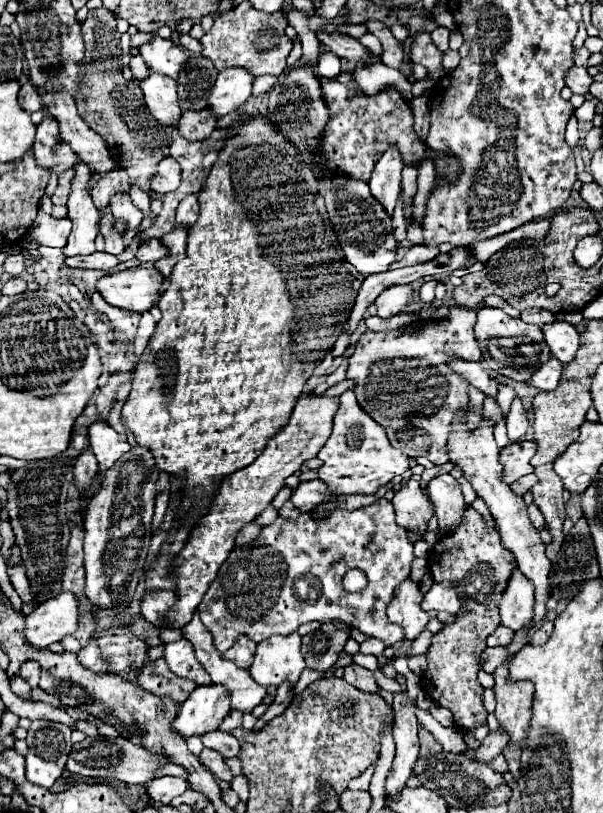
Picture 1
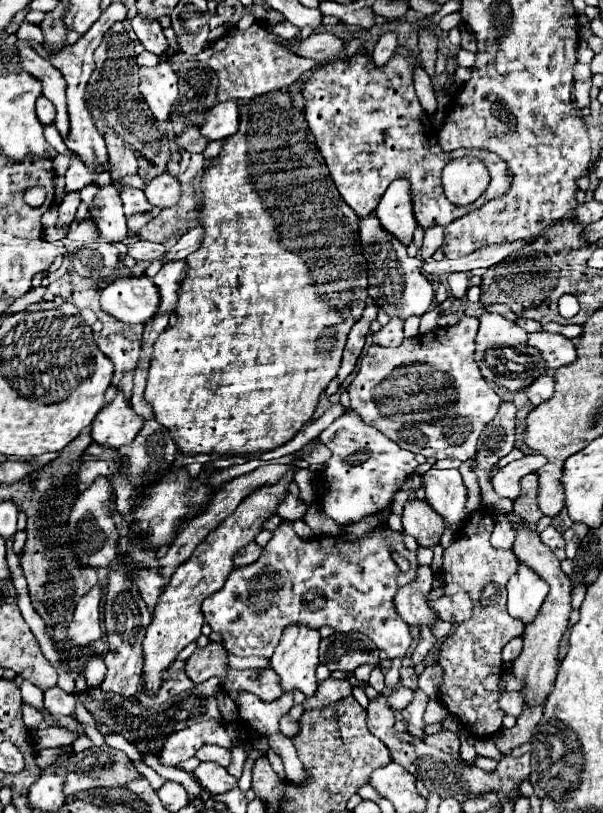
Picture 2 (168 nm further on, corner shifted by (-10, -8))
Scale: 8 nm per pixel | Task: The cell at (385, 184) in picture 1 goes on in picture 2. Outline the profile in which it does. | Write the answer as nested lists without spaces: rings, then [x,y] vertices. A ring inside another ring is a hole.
[[[401,177],[395,179],[385,195],[381,197],[377,209],[375,209],[381,225],[389,229],[389,233],[397,235],[405,245],[411,243],[413,231],[415,231],[415,217],[413,217],[413,201],[411,201],[411,183],[409,179]]]

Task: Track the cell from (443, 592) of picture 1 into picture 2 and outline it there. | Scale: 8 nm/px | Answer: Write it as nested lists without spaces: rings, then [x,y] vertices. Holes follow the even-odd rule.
[[[459,591],[455,595],[443,595],[437,601],[431,601],[431,607],[439,613],[443,621],[449,623],[463,623],[471,617],[471,599],[465,591]]]

